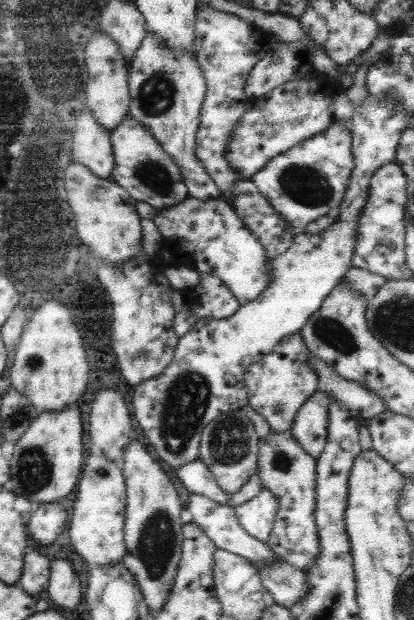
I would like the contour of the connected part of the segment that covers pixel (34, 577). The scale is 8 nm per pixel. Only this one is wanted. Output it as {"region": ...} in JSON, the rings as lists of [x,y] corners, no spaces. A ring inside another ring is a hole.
{"region":[[[28,549],[23,564],[23,571],[18,585],[31,597],[39,598],[43,591],[43,585],[49,581],[50,565],[49,559],[39,555],[39,552]]]}

